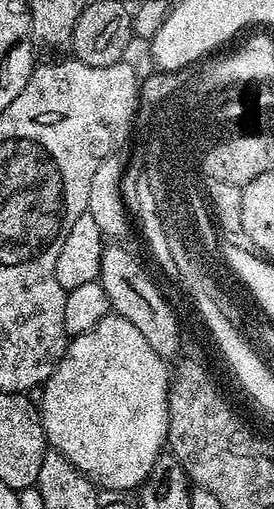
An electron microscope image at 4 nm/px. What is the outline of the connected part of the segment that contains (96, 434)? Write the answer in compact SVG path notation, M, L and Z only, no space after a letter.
M110 314L103 318L103 322L99 322L99 326L95 326L95 330L87 330L87 334L79 334L70 339L63 358L57 364L56 370L45 381L40 389L39 395L39 411L41 413L41 421L43 422L43 430L48 447L54 452L63 454L63 458L67 458L67 462L71 462L71 466L75 466L83 473L85 477L91 481L98 489L106 488L109 492L129 492L140 489L141 483L151 474L151 470L155 466L155 462L163 454L169 438L169 382L171 379L170 365L155 350L151 350L151 342L147 342L147 338L143 338L143 334L139 334L139 330L130 320L116 314Z

